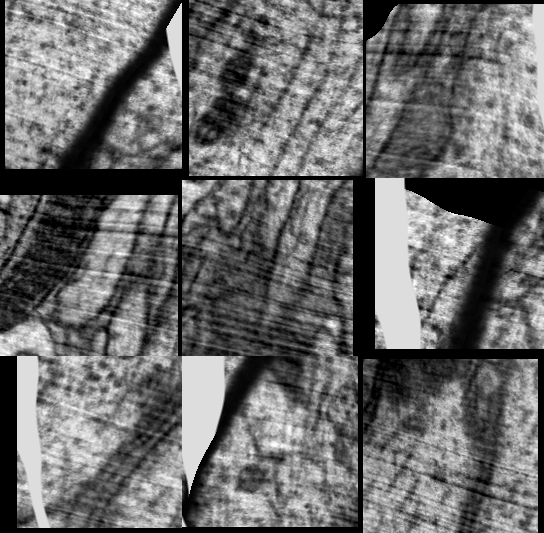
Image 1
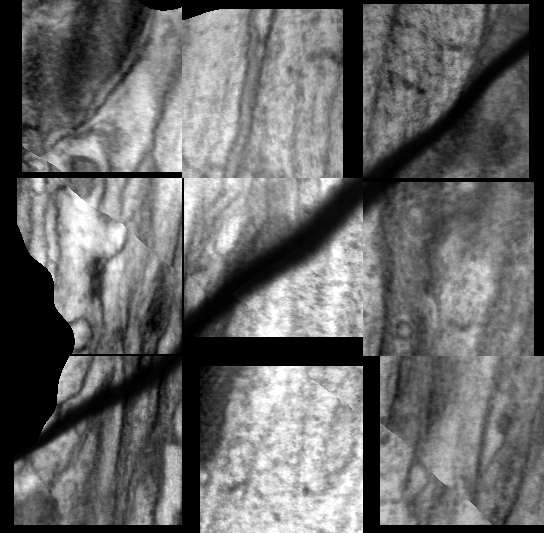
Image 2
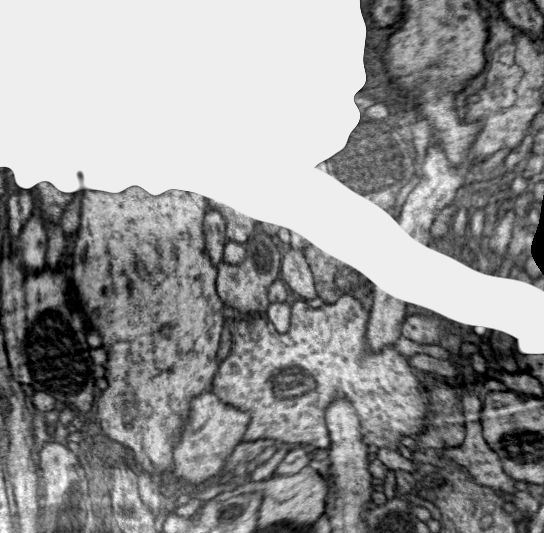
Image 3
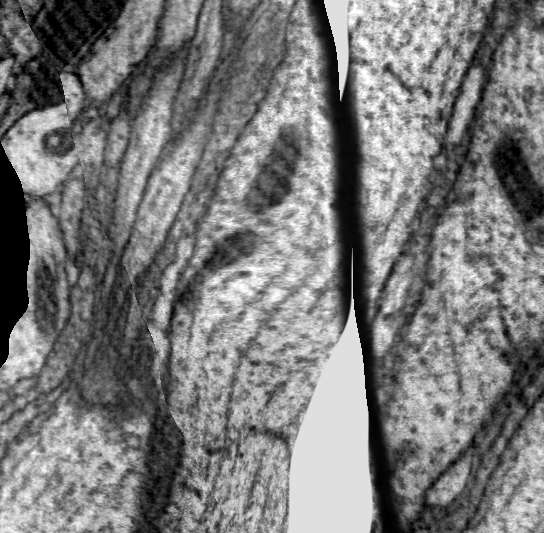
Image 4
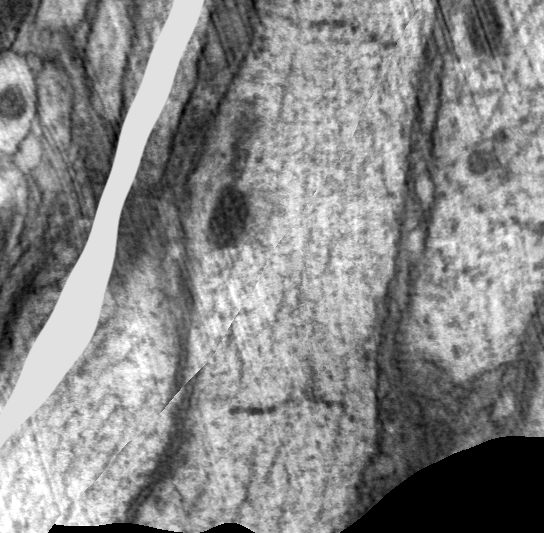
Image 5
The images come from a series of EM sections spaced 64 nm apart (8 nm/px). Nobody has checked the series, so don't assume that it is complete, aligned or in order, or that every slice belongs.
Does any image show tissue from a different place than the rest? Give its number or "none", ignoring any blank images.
3

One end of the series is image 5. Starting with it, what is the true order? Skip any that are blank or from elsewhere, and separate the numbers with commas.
5, 1, 4, 2

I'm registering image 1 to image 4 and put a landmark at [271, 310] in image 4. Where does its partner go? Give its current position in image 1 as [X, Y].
[53, 15]

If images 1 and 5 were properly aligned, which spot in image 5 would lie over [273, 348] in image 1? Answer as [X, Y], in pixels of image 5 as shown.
[129, 283]

